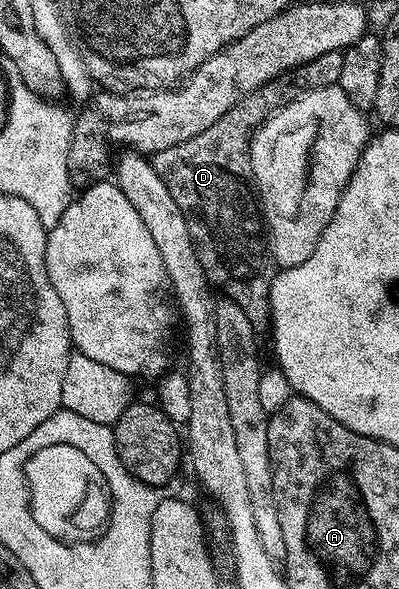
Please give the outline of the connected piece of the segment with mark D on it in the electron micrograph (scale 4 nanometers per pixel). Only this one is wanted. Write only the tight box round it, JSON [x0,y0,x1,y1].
[154,51,342,321]

